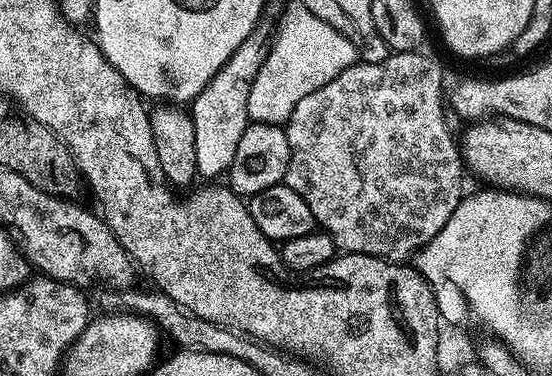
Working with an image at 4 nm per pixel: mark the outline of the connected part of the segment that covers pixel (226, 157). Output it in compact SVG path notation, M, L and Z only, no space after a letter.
M264 28L253 30L245 42L236 50L232 59L214 76L214 80L190 103L190 113L194 124L194 156L196 172L201 179L216 180L227 175L234 164L234 152L238 152L238 140L250 125L248 100L250 84L264 63L266 47L270 42L269 31Z

